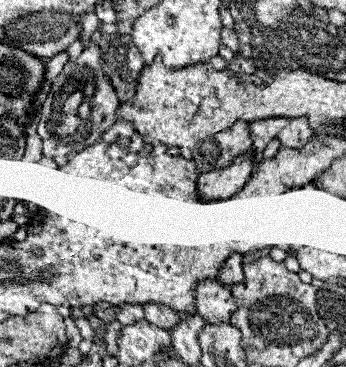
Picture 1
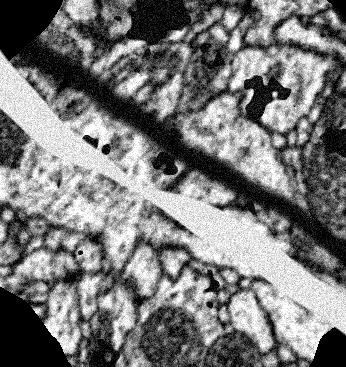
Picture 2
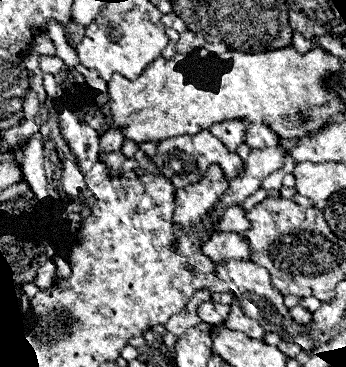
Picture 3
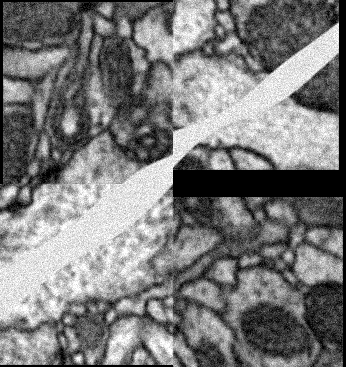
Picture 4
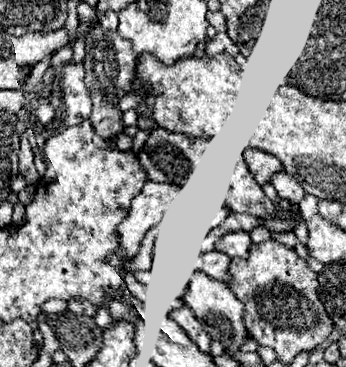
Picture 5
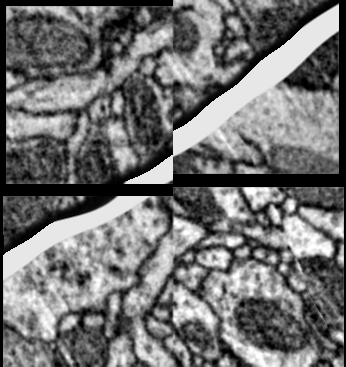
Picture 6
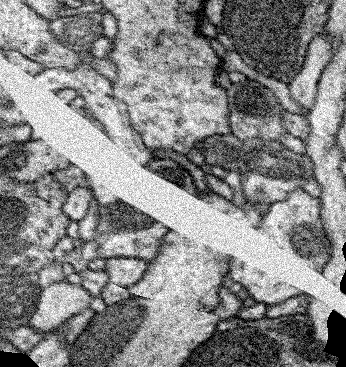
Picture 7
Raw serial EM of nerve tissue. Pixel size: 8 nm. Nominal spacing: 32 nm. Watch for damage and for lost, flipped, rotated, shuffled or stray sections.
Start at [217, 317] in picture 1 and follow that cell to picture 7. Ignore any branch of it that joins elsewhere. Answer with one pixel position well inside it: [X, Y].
[72, 177]

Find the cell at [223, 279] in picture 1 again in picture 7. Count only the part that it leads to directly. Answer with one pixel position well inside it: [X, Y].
[75, 207]

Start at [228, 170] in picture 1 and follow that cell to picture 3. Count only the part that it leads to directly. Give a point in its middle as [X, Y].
[193, 202]

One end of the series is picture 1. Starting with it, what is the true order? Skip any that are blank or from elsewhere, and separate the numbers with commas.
1, 2, 3, 4, 5, 6, 7

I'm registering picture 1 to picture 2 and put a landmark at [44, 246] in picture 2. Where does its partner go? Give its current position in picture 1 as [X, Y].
[123, 322]

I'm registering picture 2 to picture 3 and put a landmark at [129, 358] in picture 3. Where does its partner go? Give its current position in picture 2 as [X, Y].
[1, 214]

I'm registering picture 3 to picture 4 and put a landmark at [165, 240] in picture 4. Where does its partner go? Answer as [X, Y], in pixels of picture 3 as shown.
[167, 226]

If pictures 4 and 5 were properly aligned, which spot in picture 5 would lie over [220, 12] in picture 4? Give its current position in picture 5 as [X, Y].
[211, 14]

